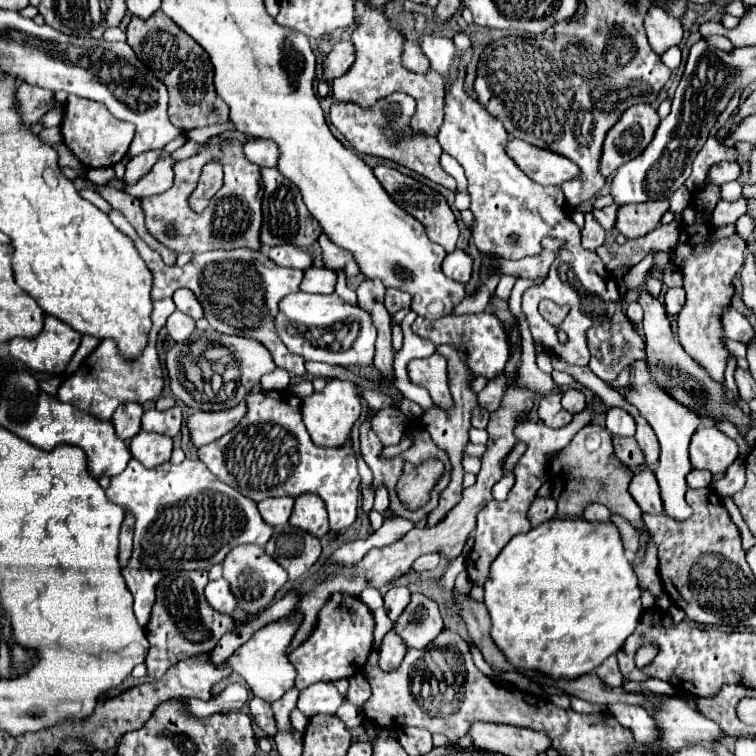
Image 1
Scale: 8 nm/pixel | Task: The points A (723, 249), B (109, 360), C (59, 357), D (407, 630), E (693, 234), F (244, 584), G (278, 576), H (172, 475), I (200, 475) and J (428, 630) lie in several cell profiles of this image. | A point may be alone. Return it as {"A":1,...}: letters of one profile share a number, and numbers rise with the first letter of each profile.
{"A":1,"B":2,"C":3,"D":4,"E":1,"F":5,"G":5,"H":6,"I":6,"J":4}

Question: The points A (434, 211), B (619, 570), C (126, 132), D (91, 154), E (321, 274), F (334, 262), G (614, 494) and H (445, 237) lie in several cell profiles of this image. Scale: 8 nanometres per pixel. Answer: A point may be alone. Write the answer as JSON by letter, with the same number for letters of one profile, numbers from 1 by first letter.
{"A":1,"B":2,"C":3,"D":3,"E":4,"F":5,"G":6,"H":1}

